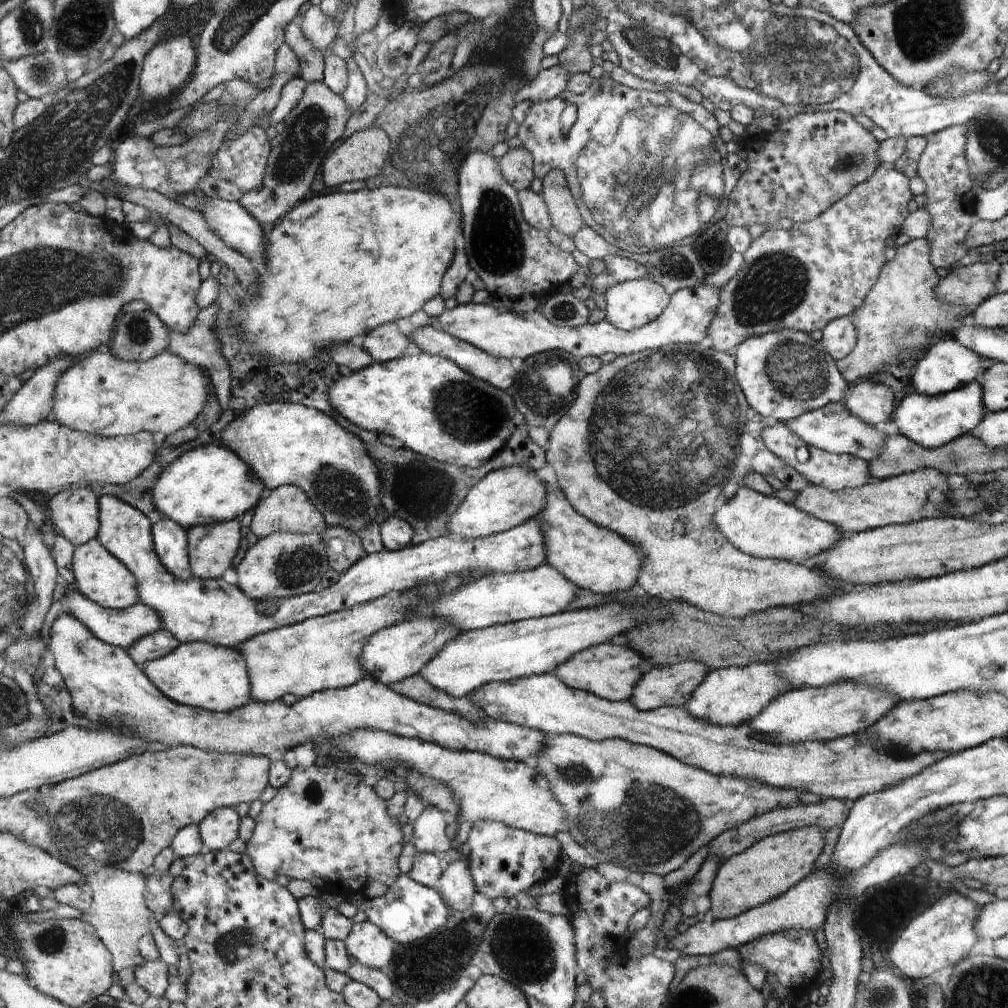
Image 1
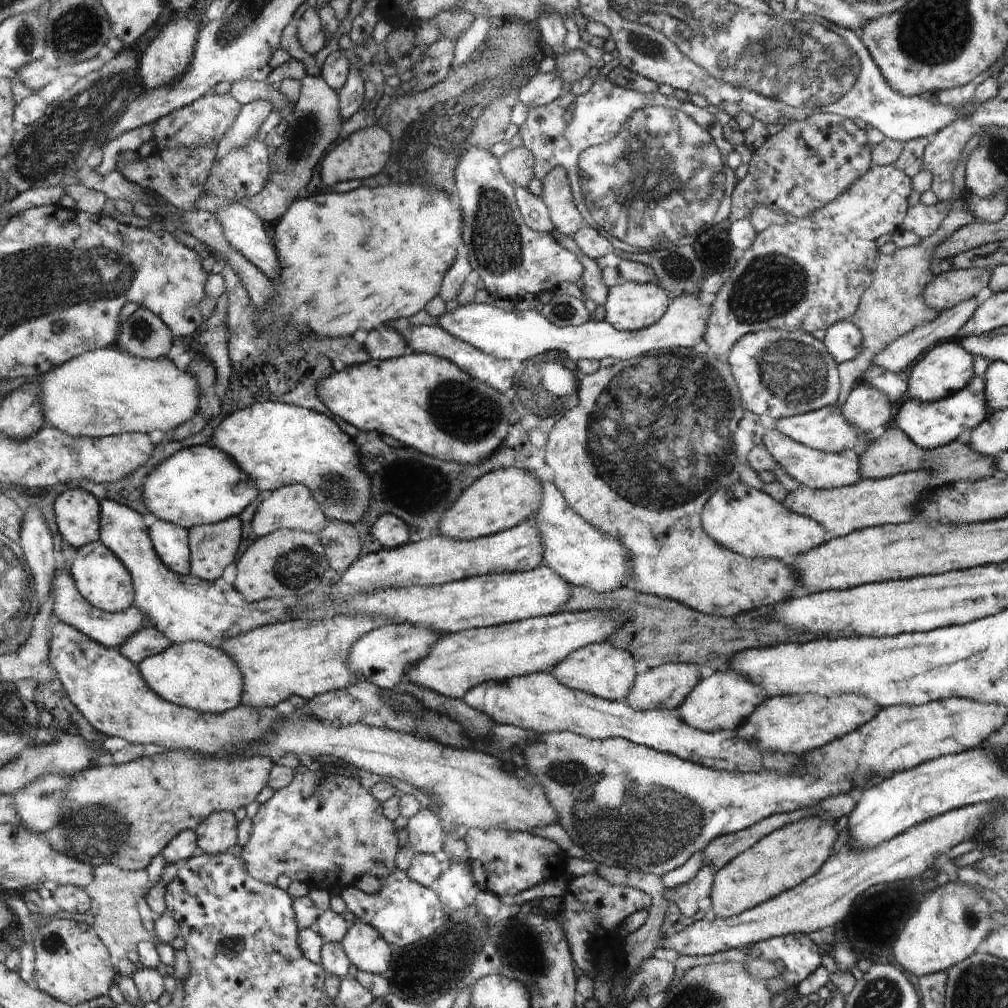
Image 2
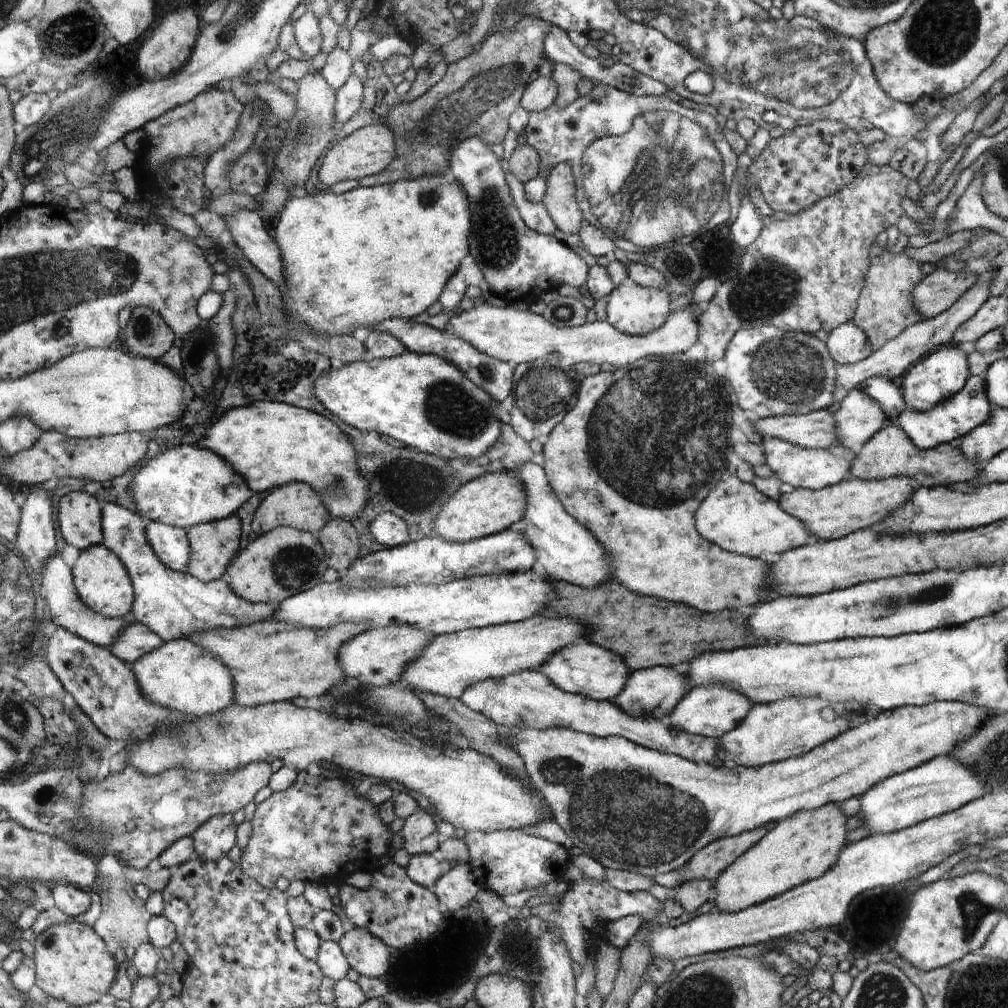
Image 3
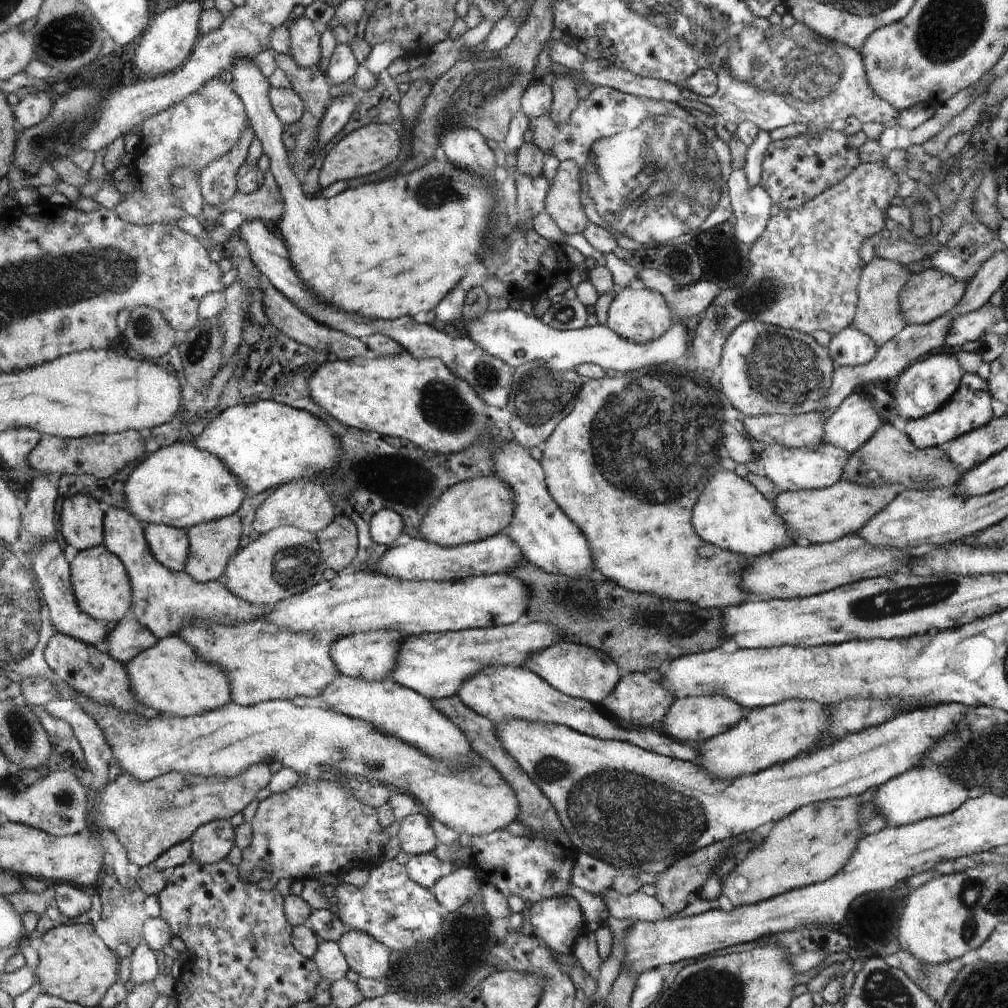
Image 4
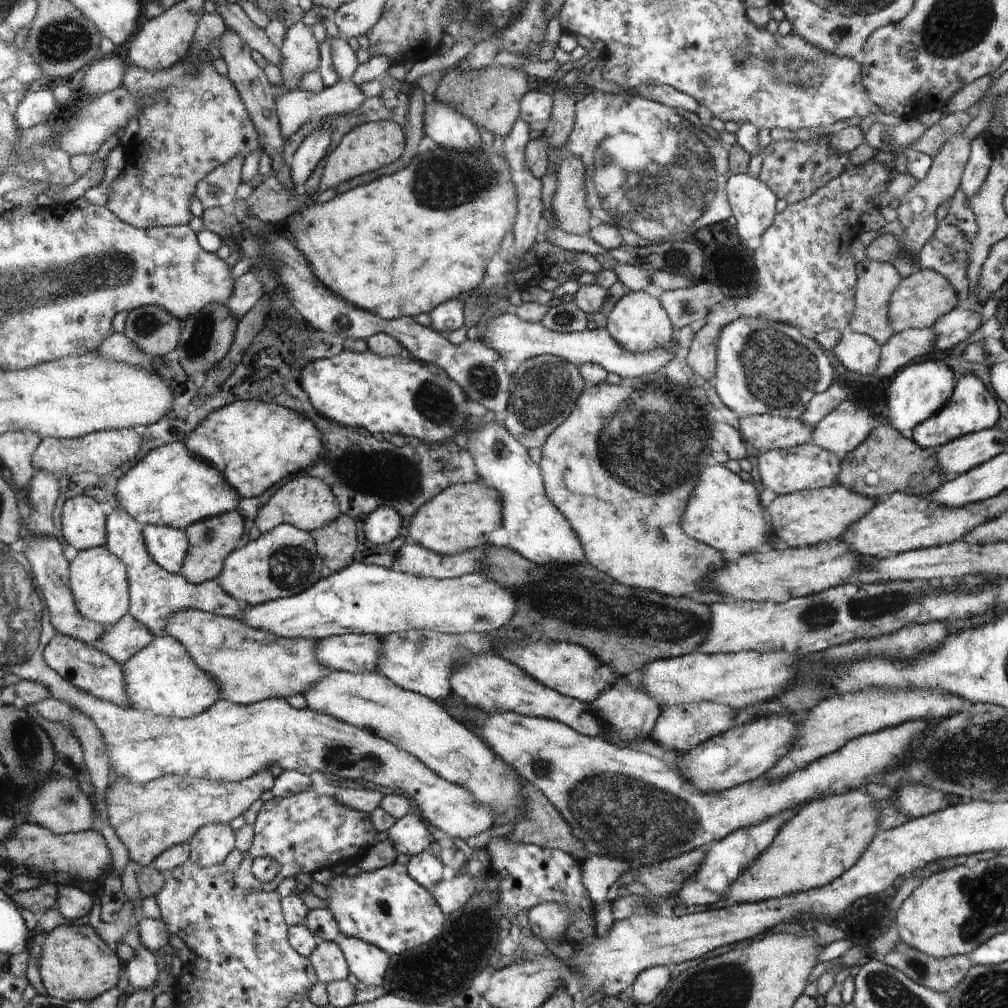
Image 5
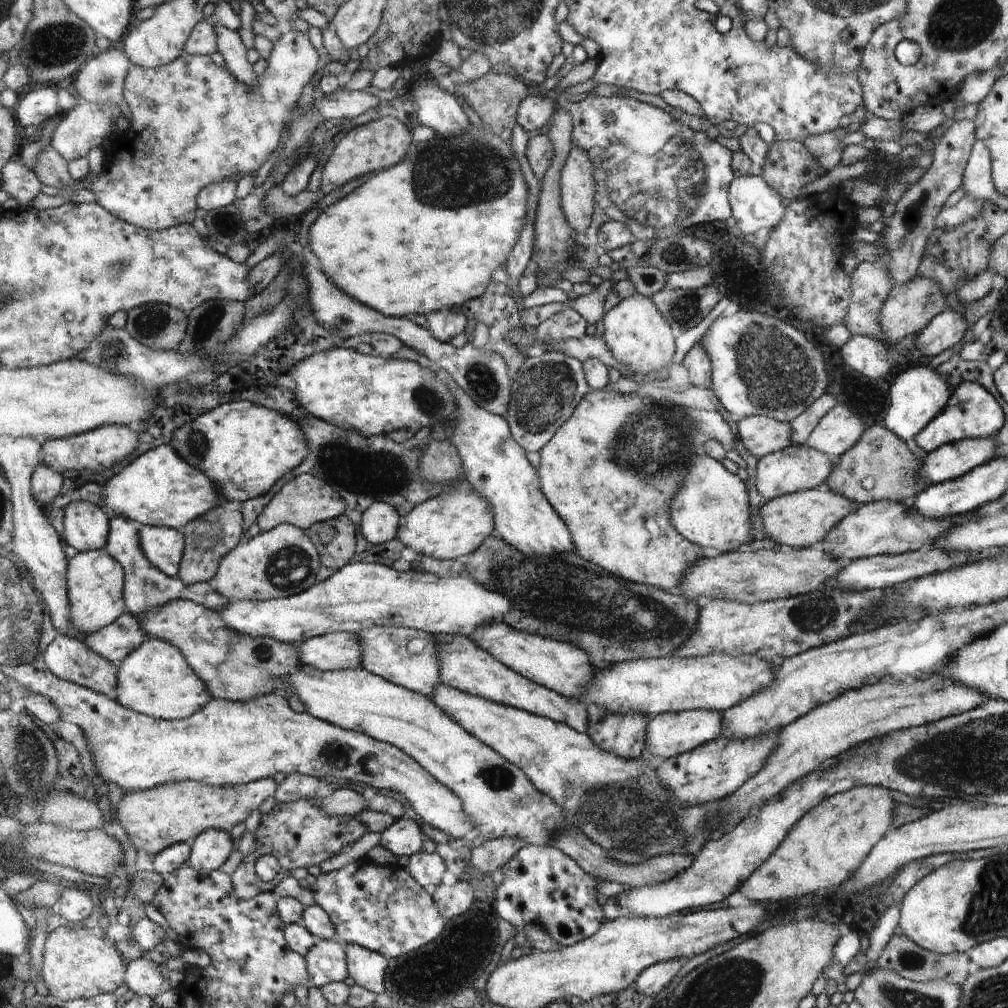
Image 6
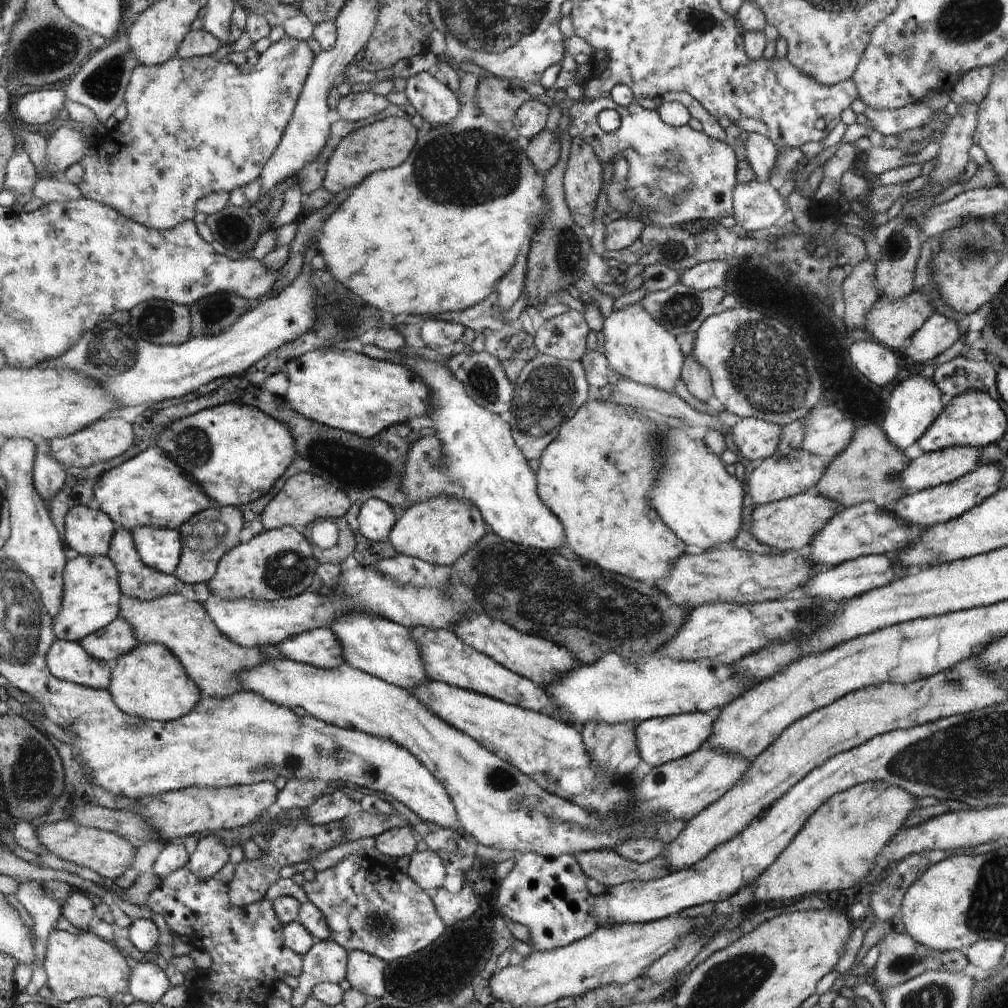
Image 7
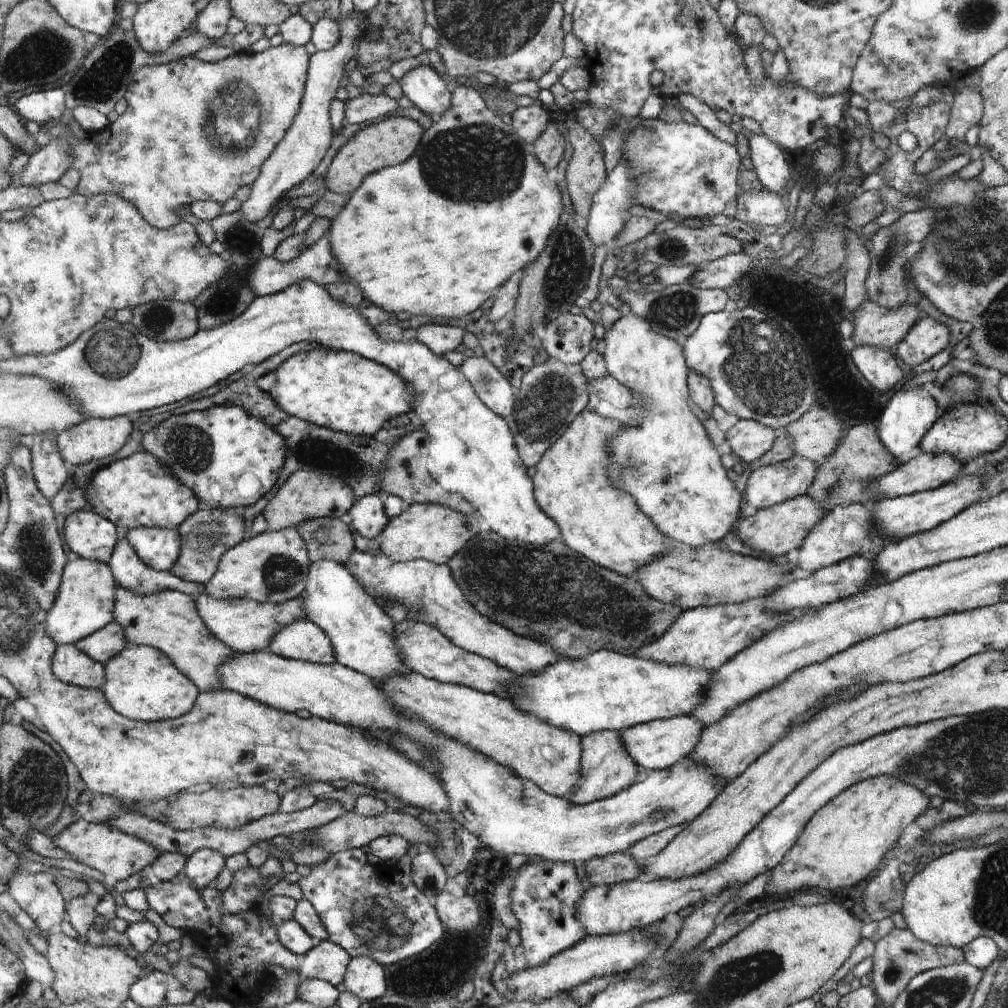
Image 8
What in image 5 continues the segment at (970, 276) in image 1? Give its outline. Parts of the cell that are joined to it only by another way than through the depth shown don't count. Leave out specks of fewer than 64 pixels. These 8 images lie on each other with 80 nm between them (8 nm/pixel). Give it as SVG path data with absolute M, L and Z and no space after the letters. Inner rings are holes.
M917 268L910 276L902 279L891 296L888 316L896 333L906 329L932 327L933 324L953 308L958 307L959 298L946 277L930 269Z

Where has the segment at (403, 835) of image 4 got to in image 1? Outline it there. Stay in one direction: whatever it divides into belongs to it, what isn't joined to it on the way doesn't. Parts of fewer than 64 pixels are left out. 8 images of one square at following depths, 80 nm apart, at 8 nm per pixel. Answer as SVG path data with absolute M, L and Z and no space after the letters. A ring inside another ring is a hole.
M428 805L413 822L411 841L417 852L456 853L456 842L446 826L446 818L439 808Z

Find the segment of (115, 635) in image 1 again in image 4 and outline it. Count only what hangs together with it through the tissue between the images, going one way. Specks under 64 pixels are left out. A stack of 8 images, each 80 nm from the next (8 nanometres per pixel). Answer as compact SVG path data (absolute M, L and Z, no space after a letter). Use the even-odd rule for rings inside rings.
M57 541L48 543L38 555L32 555L32 559L41 590L44 592L51 608L51 619L56 626L56 630L68 633L73 637L86 641L88 644L105 648L111 632L116 628L117 624L110 624L84 612L76 594L73 566L66 560L66 554L64 554L62 546Z

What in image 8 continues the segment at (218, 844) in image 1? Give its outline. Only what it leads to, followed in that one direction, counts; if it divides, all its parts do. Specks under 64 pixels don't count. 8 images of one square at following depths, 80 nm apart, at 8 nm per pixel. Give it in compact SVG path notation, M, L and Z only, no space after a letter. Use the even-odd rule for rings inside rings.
M199 848L187 858L183 872L195 887L203 887L216 880L225 860L225 856L216 849Z

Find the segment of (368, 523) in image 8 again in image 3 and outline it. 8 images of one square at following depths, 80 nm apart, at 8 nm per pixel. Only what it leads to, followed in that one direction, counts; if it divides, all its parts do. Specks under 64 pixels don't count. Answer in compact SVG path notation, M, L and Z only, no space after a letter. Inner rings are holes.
M382 511L371 522L369 529L375 541L383 547L397 547L410 541L407 524L394 513Z

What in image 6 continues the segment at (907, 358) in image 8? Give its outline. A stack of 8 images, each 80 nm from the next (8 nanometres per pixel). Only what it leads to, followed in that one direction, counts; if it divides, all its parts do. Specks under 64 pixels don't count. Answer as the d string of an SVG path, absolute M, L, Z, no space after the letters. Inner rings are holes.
M946 309L937 314L916 336L917 349L922 356L938 356L940 352L958 344L964 332L970 328L968 321L958 311Z

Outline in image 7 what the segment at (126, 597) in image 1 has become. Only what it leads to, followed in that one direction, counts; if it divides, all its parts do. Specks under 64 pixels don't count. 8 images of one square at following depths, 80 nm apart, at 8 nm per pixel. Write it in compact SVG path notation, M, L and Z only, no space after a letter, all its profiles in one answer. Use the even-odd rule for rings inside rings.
M110 554L78 555L68 561L65 572L64 608L55 619L55 631L59 639L82 641L87 636L110 626L122 616L123 587L120 571Z

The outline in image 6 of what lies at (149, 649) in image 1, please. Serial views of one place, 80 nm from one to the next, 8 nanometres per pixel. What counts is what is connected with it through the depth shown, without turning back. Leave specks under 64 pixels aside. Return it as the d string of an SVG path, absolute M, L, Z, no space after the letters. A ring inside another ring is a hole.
M131 612L122 615L115 623L90 634L86 642L102 656L117 665L123 662L148 640L142 620Z

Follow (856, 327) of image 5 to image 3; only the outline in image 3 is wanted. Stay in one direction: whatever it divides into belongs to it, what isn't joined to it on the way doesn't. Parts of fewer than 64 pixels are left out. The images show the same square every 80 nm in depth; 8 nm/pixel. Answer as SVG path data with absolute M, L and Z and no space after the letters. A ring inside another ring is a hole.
M878 245L870 248L870 268L866 273L864 288L858 297L856 312L851 321L866 333L873 352L895 339L908 327L924 320L915 309L911 296L915 286L925 277L920 266L919 261L902 249L893 252Z

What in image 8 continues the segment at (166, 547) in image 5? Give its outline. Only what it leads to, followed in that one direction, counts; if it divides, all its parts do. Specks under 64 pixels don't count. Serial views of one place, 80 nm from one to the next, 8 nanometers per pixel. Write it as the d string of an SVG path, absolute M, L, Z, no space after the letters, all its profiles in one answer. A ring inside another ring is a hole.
M138 527L129 531L127 537L146 564L160 571L170 571L182 552L177 529Z

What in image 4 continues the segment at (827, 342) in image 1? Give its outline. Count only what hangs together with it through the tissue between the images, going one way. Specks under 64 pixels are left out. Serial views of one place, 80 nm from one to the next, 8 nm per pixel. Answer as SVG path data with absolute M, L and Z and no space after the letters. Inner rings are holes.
M850 326L833 335L827 349L836 367L855 367L874 359L879 346L867 333Z

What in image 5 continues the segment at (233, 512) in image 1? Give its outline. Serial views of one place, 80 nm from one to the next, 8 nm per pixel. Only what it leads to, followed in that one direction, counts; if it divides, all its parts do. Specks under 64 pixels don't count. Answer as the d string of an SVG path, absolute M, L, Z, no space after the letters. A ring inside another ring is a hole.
M182 441L160 444L142 457L141 461L120 481L119 497L123 504L122 508L144 525L166 525L181 531L201 520L237 510L239 500L242 498L219 469L193 455Z

